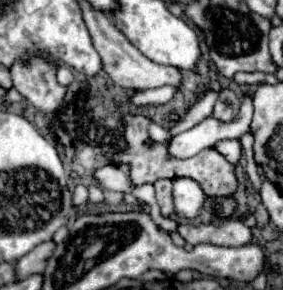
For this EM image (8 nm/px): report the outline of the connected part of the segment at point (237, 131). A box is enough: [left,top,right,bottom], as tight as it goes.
[168,95,252,159]

